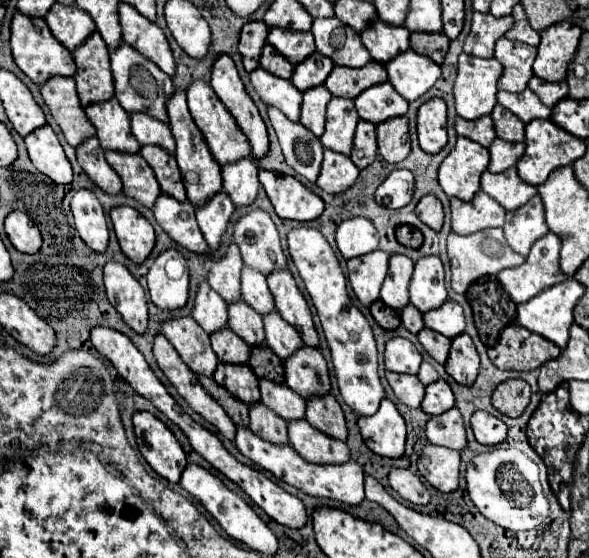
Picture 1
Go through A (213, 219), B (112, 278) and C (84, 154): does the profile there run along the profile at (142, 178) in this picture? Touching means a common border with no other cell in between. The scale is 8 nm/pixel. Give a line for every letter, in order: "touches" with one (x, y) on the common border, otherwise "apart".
A: apart
B: apart
C: touches (113, 170)

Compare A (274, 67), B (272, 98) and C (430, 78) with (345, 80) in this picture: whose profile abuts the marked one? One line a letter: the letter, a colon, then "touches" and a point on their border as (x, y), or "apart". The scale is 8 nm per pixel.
A: apart
B: apart
C: touches (386, 71)

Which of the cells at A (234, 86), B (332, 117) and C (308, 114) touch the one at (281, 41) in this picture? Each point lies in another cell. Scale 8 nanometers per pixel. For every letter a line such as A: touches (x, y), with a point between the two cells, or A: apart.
A: apart
B: apart
C: apart

